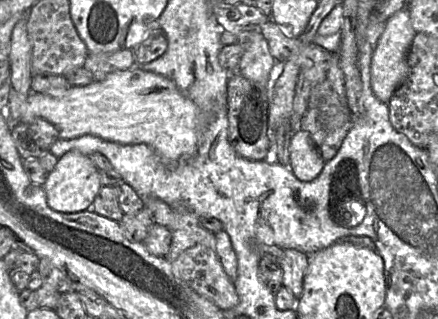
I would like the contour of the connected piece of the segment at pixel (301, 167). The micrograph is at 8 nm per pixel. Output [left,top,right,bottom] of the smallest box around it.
[289,130,325,182]

